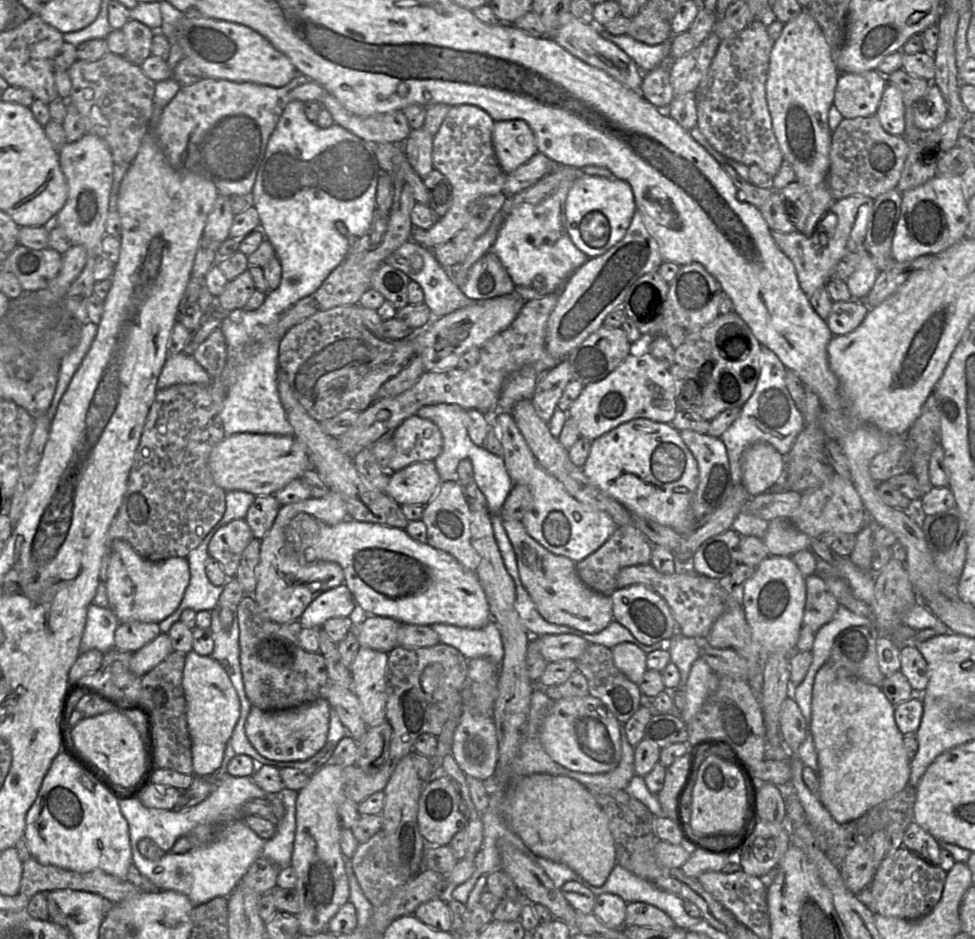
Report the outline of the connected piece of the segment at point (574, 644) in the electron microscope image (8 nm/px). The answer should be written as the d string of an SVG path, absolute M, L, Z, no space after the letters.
M571 634L542 635L536 637L539 648L547 663L578 659L591 644L582 637Z

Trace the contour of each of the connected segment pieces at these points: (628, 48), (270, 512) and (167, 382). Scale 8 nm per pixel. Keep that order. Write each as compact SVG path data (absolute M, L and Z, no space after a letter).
M600 28L600 34L622 49L637 64L642 72L648 72L671 57L672 39L657 45L647 45L627 34L612 35Z
M274 495L256 496L245 517L255 538L261 540L269 532L280 507Z
M182 351L168 356L161 370L156 384L157 391L166 389L175 384L200 384L207 385L211 376L194 359Z

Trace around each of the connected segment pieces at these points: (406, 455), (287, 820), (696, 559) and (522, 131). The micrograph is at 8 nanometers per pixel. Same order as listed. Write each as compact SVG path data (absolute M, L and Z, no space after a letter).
M413 415L391 432L394 455L388 471L393 473L413 463L434 461L443 449L438 426L428 419Z
M283 789L277 795L281 796L285 808L284 816L276 823L276 834L265 840L261 857L268 859L280 869L291 865L294 841L296 835L296 790Z
M732 528L705 541L690 562L693 571L713 579L728 578L739 564L741 536Z
M522 119L495 121L492 144L496 159L506 174L516 170L538 152L535 135Z

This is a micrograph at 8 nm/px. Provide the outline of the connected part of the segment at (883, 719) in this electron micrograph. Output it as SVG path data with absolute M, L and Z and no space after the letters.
M825 663L816 674L812 691L812 721L811 732L818 758L820 791L819 799L823 806L829 811L833 819L839 824L849 824L855 822L868 810L879 803L892 798L908 785L910 777L910 759L904 748L904 735L897 727L894 718L895 706L888 700L880 687L869 684L864 680L852 676L845 670L840 670L831 663Z

